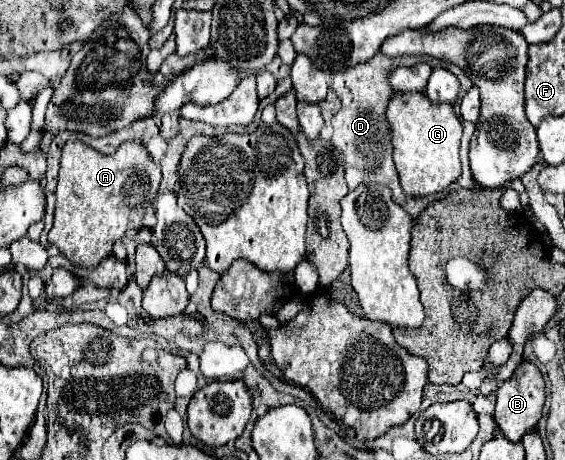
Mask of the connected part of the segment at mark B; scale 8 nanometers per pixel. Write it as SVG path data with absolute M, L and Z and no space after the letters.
M519 363L513 377L501 383L497 389L497 405L493 415L495 423L511 443L519 443L525 433L537 429L543 403L545 403L545 383L541 371L533 363Z

